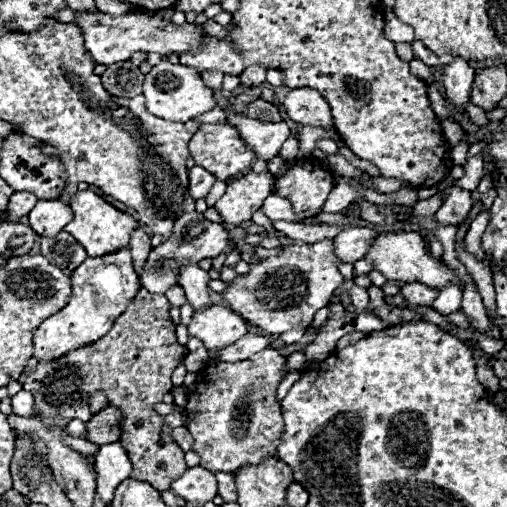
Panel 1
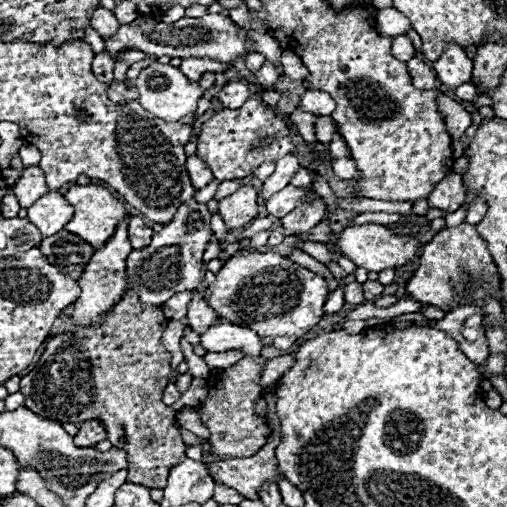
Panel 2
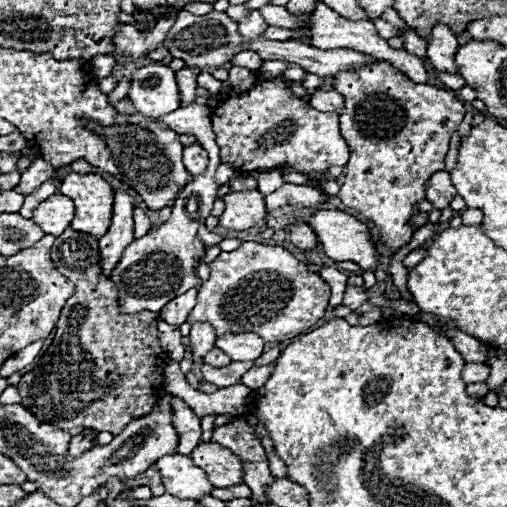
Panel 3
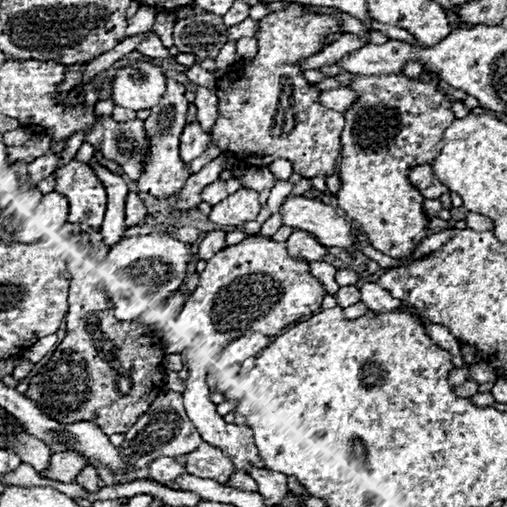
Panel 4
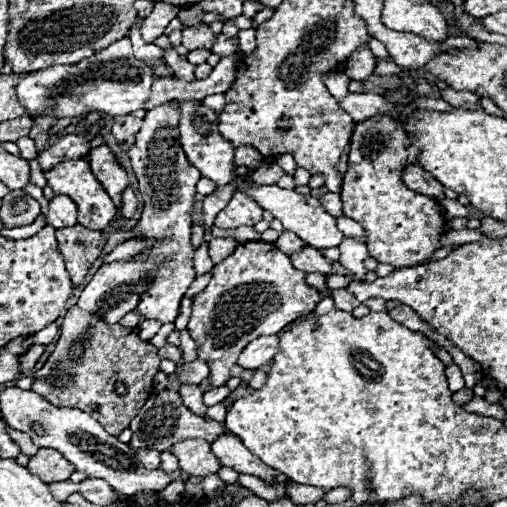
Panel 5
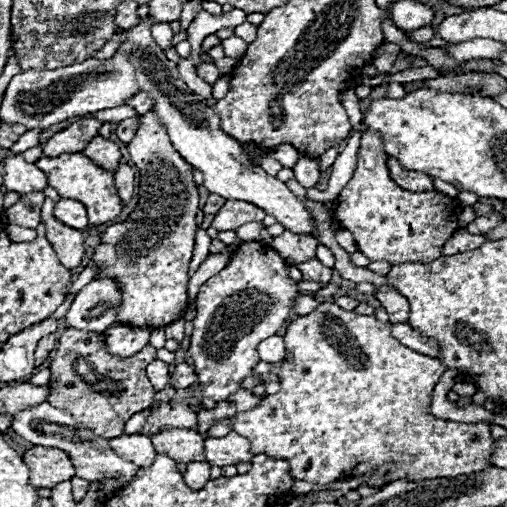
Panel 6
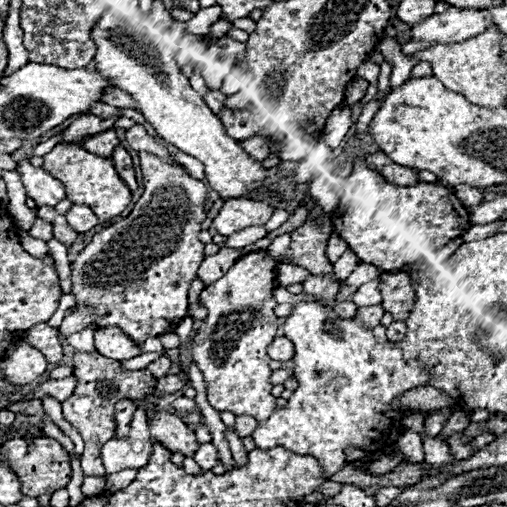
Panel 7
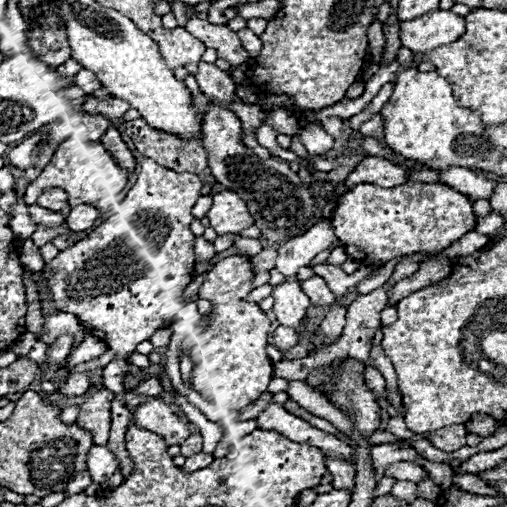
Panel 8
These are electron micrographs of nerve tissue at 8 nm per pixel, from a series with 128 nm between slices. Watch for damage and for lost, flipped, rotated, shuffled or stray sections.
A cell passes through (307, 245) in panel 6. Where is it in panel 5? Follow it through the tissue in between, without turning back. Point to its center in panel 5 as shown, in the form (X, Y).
(289, 244)

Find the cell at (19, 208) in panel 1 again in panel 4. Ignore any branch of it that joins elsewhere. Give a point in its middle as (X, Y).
(43, 167)

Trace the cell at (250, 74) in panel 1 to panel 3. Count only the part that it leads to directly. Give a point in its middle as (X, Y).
(247, 59)

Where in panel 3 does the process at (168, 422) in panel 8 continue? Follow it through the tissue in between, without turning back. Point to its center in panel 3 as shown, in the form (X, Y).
(223, 468)

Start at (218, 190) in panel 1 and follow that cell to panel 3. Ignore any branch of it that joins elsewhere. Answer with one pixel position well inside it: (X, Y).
(242, 182)

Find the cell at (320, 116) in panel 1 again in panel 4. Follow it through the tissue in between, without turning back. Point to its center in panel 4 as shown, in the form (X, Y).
(338, 100)

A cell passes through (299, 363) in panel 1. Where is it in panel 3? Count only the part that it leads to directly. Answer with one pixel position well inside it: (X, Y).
(255, 377)

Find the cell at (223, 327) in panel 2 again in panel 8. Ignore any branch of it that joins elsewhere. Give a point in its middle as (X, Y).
(284, 338)

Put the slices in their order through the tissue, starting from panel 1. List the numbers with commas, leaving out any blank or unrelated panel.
1, 2, 3, 4, 5, 6, 7, 8

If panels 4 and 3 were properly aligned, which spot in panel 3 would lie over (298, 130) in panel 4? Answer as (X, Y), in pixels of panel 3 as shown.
(301, 133)

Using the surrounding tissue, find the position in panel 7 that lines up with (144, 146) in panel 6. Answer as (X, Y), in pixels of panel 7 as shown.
(148, 149)

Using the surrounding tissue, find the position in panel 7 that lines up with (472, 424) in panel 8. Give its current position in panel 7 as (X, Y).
(478, 430)

